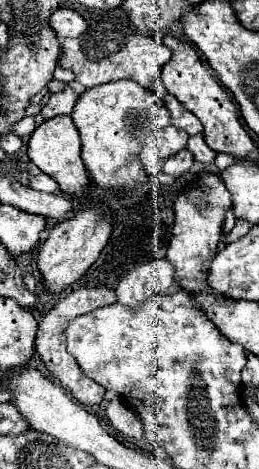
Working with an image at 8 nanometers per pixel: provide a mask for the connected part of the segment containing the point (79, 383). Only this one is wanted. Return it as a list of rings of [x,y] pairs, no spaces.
[[[93,287],[93,289],[77,289],[77,291],[71,291],[67,297],[63,297],[51,311],[47,311],[39,323],[39,331],[37,331],[37,341],[35,341],[35,349],[37,353],[41,355],[41,361],[45,363],[45,367],[49,369],[49,373],[53,375],[55,381],[59,381],[63,387],[67,387],[73,397],[83,403],[83,405],[95,405],[95,403],[101,403],[103,401],[103,395],[105,395],[105,389],[89,379],[81,367],[77,367],[77,361],[73,361],[73,355],[69,355],[67,351],[67,343],[65,343],[65,329],[67,325],[71,323],[71,319],[79,317],[79,315],[85,315],[85,313],[91,313],[93,309],[99,309],[99,307],[105,307],[105,305],[111,305],[117,301],[117,295],[113,289],[109,287]]]

